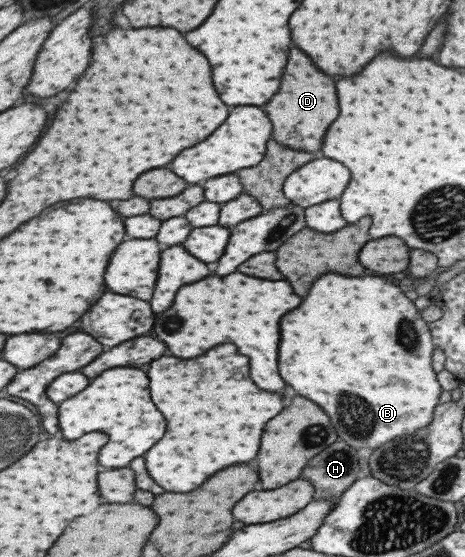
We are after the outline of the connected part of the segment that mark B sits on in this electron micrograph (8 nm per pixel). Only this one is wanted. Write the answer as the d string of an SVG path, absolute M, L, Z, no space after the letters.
M323 274L323 278L319 278L313 288L309 290L309 294L305 296L305 300L301 302L301 306L283 316L281 322L281 356L279 356L279 372L283 376L283 380L301 396L313 400L315 404L319 404L327 416L331 418L331 422L337 422L337 437L345 442L351 448L361 450L361 448L379 448L379 446L387 445L394 439L409 435L415 435L420 429L425 429L431 425L433 420L433 411L439 405L439 399L443 392L437 374L433 370L433 351L436 348L432 342L430 326L426 320L421 318L421 314L417 312L417 308L413 306L413 301L407 298L395 284L377 278L377 276L361 276L361 278L345 278L339 274Z

